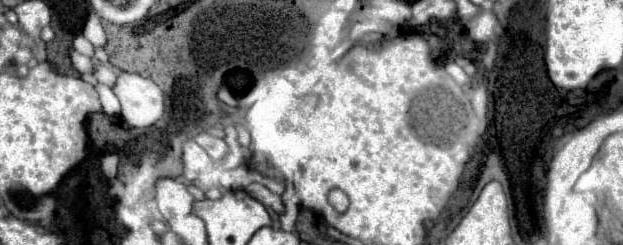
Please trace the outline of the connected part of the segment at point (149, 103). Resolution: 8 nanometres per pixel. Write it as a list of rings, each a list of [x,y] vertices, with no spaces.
[[[120,72],[112,90],[120,100],[122,118],[130,126],[148,128],[162,118],[164,92],[154,80],[132,72]]]

